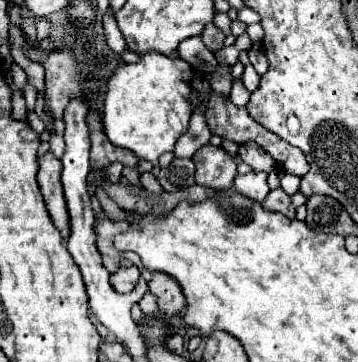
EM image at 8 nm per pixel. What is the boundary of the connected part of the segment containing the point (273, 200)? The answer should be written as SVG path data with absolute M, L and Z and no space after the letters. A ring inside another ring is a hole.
M282 187L272 189L272 191L268 193L268 197L264 199L262 205L264 205L268 211L280 211L280 213L284 213L288 219L294 219L294 215L296 215L296 207L292 205L290 197L284 193Z

